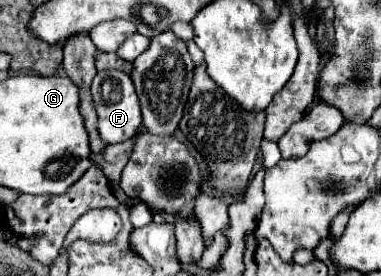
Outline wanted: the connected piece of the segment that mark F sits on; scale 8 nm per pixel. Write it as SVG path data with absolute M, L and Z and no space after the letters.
M98 71L92 81L92 99L98 113L98 131L106 143L120 143L136 135L142 125L142 113L138 107L138 97L130 75L124 71Z

